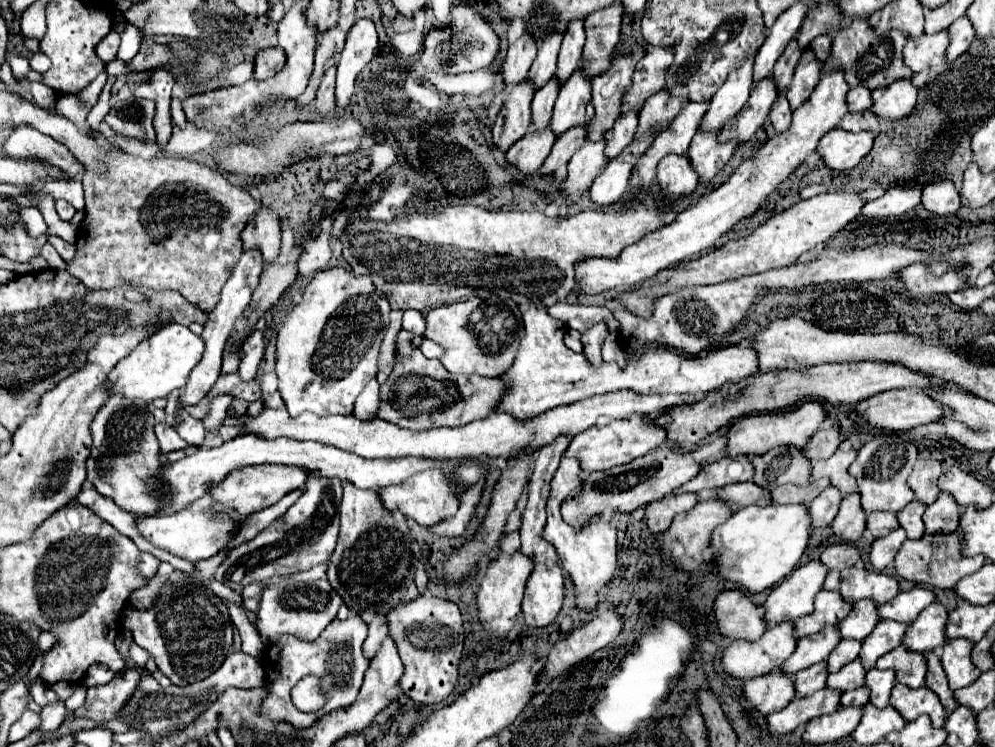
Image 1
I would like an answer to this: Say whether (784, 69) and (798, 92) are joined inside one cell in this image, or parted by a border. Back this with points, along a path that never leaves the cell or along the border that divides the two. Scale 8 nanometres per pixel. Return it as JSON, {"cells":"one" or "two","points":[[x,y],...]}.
{"cells":"two","points":[[784,95],[786,88],[788,88],[790,82],[792,81],[792,76],[794,75],[794,68],[798,65],[803,50]]}

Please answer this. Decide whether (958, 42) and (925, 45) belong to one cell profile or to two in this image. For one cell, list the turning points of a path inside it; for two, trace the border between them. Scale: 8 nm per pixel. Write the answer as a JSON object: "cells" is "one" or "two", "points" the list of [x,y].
{"cells":"two","points":[[948,31],[950,43],[948,49],[946,50],[946,60],[948,60],[949,63]]}

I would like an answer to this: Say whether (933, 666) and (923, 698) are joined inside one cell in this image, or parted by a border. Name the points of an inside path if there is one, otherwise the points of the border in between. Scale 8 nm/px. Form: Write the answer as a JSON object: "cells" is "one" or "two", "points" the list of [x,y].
{"cells":"two","points":[[925,685],[932,692],[934,692],[936,696],[938,696],[940,702],[942,703],[942,706],[946,709],[947,713]]}

